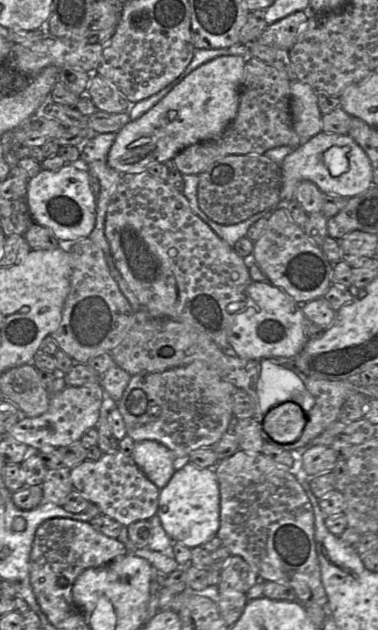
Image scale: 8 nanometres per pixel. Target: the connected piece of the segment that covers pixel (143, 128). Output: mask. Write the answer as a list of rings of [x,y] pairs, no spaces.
[[[220,56],[187,75],[149,111],[116,133],[107,163],[119,173],[142,172],[153,163],[171,160],[184,148],[220,137],[235,119],[245,59]]]

